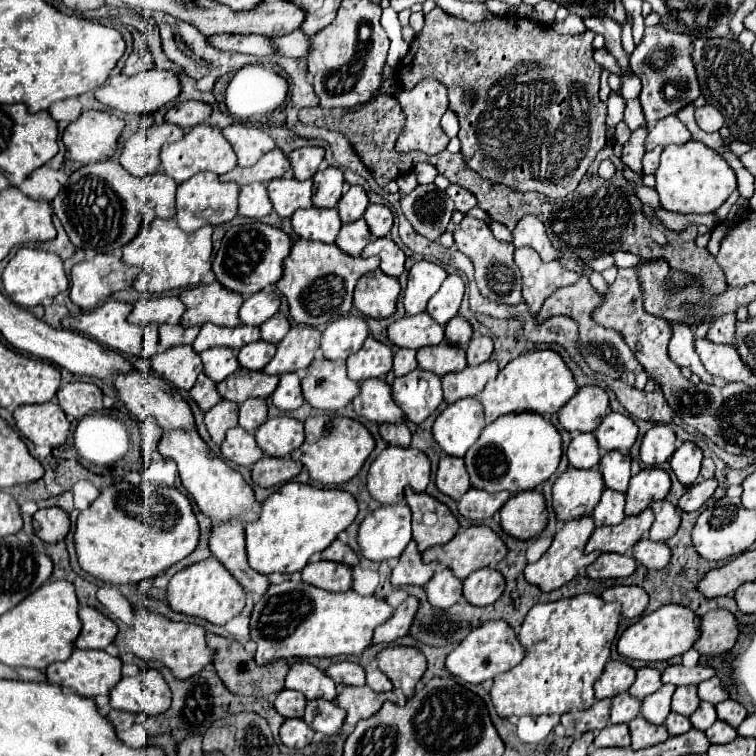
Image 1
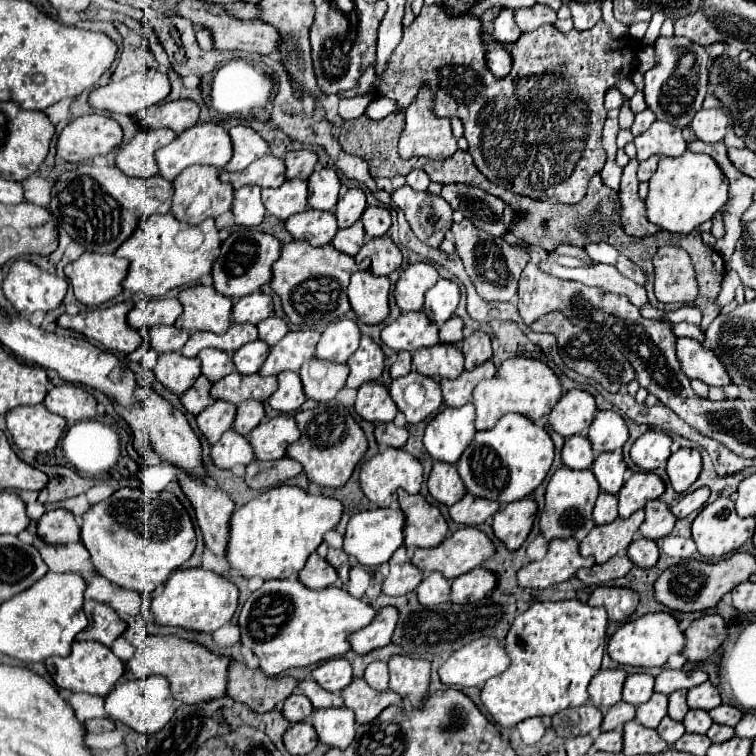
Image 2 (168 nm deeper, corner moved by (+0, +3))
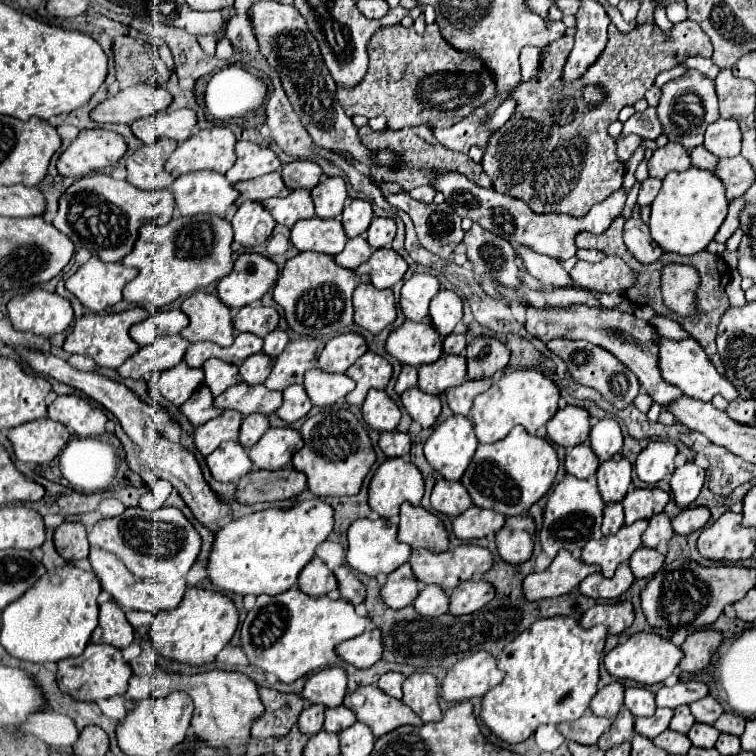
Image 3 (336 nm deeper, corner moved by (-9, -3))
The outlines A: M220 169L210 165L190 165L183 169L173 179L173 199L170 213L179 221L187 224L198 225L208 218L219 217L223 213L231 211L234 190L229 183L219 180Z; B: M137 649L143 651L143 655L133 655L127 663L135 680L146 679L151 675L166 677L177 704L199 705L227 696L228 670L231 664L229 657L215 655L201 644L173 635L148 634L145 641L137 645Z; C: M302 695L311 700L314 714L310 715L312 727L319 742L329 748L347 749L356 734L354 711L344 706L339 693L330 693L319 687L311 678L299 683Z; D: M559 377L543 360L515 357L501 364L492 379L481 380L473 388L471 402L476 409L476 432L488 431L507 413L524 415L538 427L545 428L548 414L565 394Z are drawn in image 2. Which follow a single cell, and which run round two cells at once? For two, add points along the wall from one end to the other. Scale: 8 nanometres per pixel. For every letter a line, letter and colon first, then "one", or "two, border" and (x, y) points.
A: one
B: one
C: two, border (343, 706), (331, 706), (314, 710)
D: one

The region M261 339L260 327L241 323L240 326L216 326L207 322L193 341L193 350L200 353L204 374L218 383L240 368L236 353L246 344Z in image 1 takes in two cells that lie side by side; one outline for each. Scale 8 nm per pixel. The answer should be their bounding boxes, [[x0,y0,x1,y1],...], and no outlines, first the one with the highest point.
[[193,322,261,353],[200,346,240,383]]

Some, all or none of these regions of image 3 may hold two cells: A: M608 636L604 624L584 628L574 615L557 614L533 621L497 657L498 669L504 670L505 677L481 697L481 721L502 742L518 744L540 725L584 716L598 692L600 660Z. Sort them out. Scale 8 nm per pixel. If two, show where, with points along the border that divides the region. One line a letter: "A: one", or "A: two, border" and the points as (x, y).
A: one

